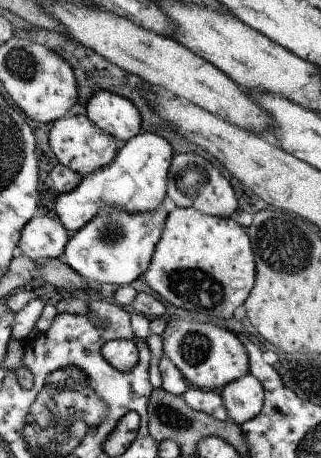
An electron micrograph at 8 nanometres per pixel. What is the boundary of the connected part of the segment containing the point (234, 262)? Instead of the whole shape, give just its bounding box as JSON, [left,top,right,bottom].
[142,207,256,319]

